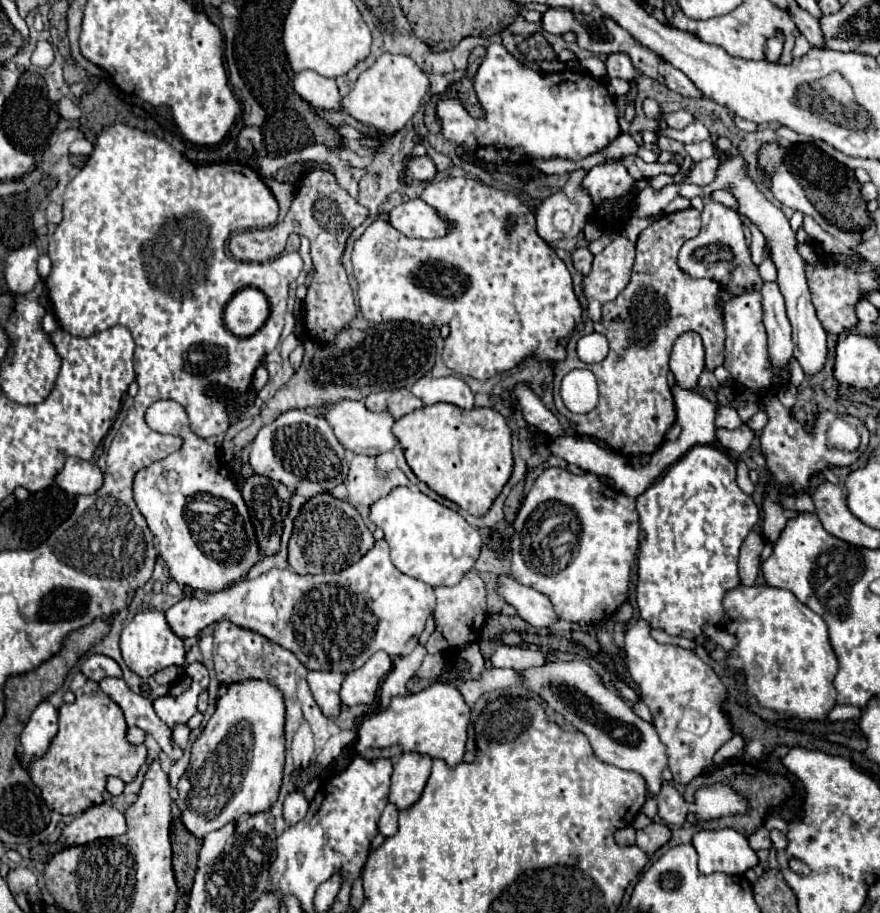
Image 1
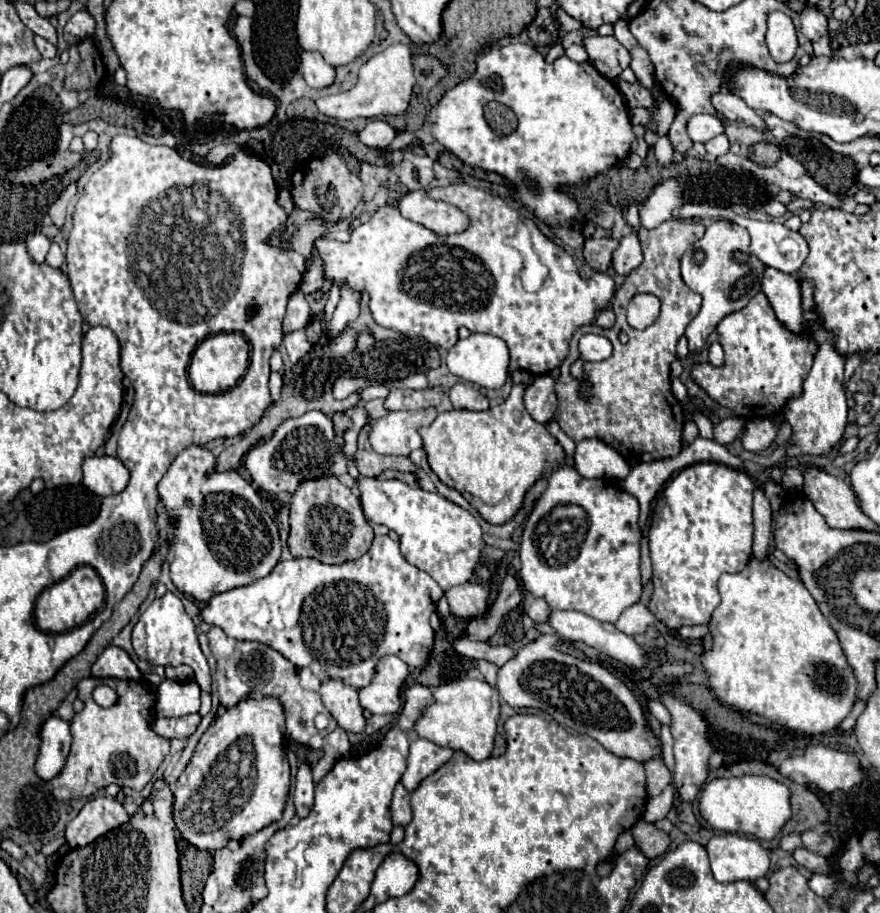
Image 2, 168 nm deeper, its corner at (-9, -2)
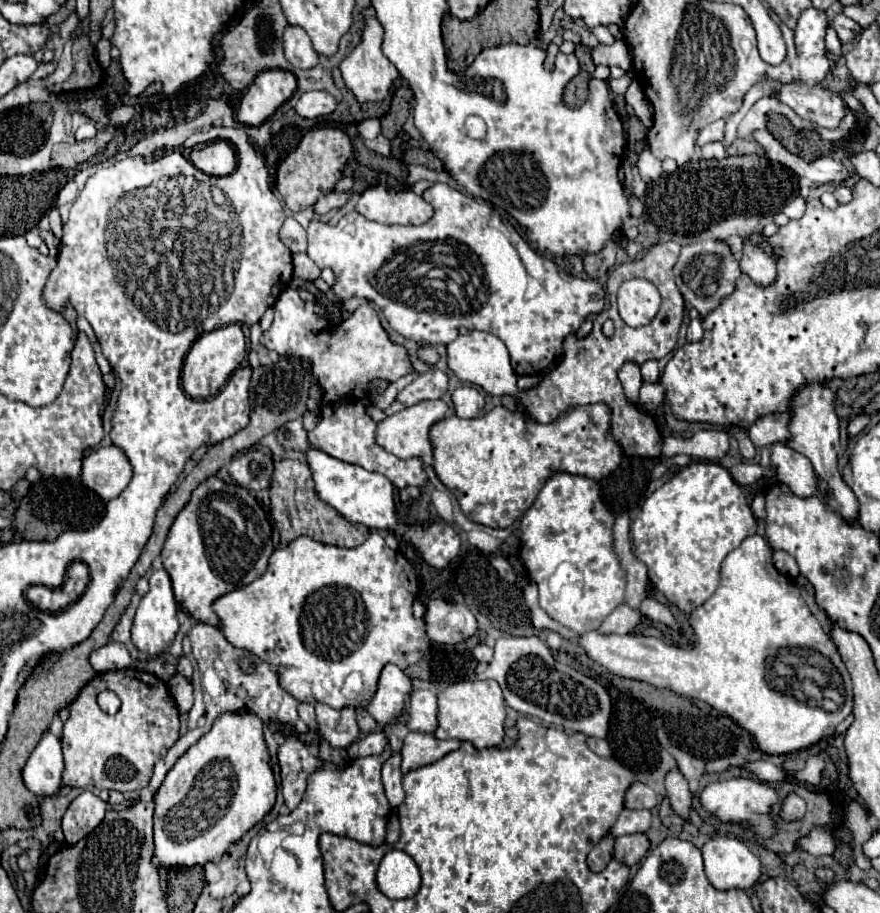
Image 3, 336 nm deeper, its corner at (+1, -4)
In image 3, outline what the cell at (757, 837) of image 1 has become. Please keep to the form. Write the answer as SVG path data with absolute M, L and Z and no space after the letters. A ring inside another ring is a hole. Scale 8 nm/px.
M816 827L810 831L808 837L802 837L800 843L798 843L804 851L812 853L812 855L832 855L834 853L834 839L832 839L832 833L822 829L822 827Z

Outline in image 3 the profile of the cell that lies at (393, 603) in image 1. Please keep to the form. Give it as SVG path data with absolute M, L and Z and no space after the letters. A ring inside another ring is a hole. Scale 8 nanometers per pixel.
M372 531L370 537L354 549L324 545L302 535L290 545L276 549L270 557L268 571L254 583L222 595L214 603L214 611L222 621L226 639L234 647L252 651L262 661L274 665L278 669L282 689L286 689L294 699L326 703L334 709L364 709L376 693L376 683L386 663L406 669L418 663L430 647L424 621L414 619L412 615L414 591L406 567L412 567L408 559L400 551L392 551L378 531ZM354 669L362 673L366 693L358 699L348 699L342 693L342 685L344 677Z

